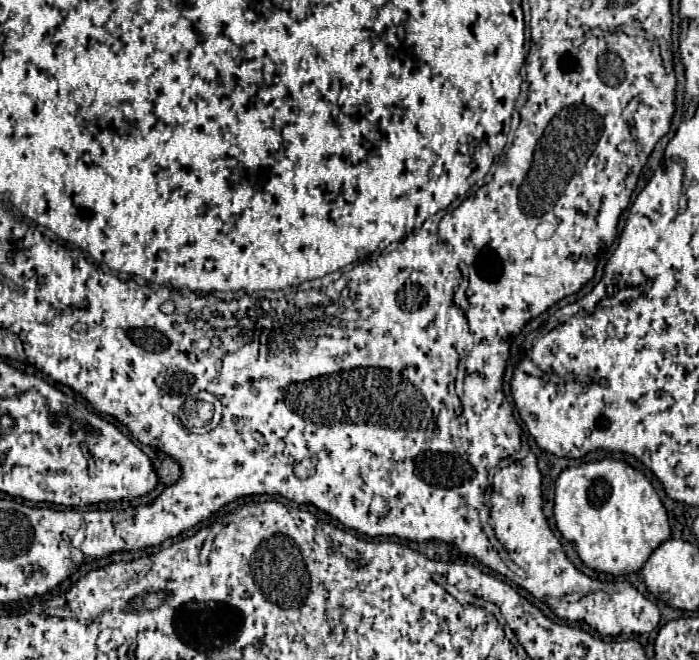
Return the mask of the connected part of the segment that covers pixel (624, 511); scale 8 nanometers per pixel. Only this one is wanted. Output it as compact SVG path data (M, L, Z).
M614 458L568 466L556 480L554 518L560 534L572 542L582 562L614 576L640 570L650 554L670 538L666 508L644 472Z

